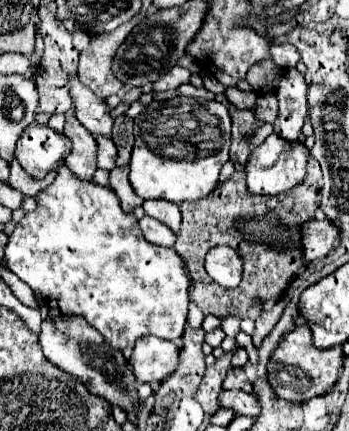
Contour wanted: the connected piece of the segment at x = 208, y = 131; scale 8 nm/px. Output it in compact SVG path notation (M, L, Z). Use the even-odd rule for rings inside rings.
M176 96L172 100L158 100L144 108L142 114L134 118L134 150L130 160L130 184L134 192L148 198L162 198L168 202L182 204L184 200L208 198L218 188L218 176L224 162L228 162L230 150L230 130L232 118L224 104L216 100L200 100L188 96Z

